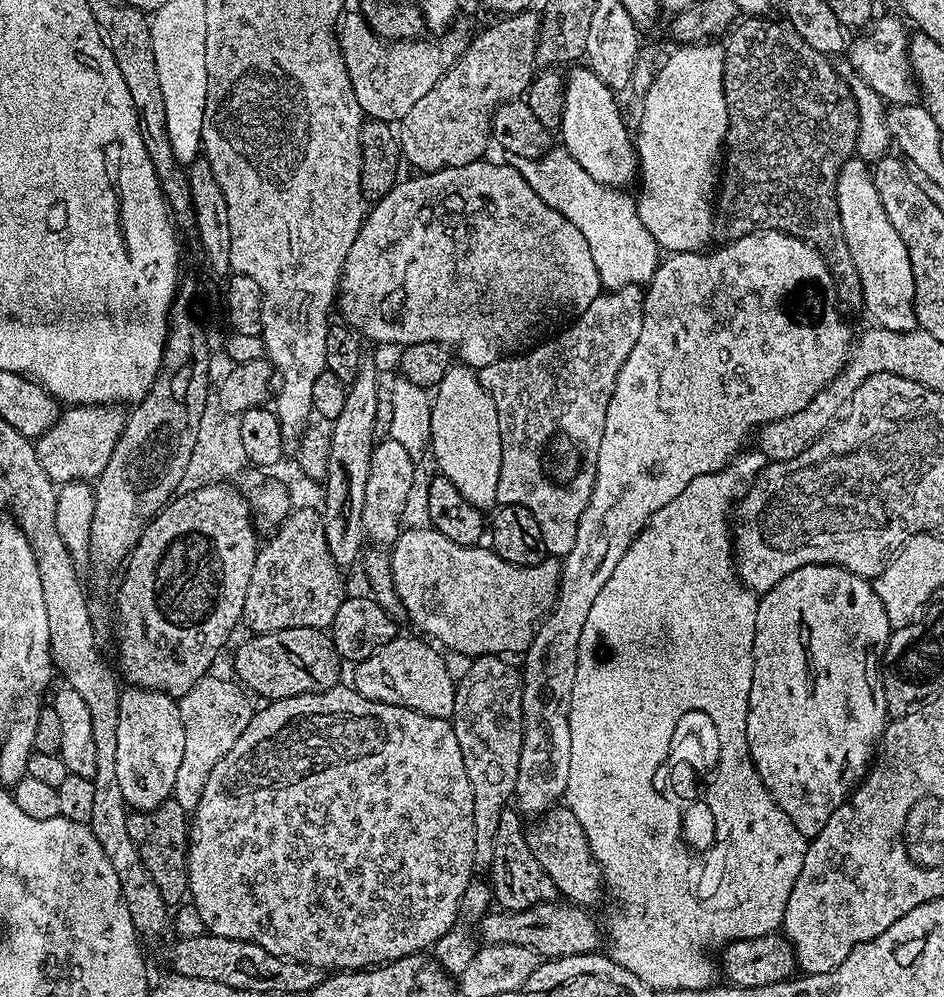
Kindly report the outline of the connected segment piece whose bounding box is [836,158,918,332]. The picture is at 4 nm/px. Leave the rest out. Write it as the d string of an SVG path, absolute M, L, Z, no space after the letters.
M850 158L840 167L836 201L842 218L842 234L846 234L846 246L850 246L850 258L854 258L858 278L862 278L863 311L872 315L871 323L877 328L915 332L918 317L914 306L914 270L910 266L906 242L898 238L898 230L894 230L894 226L890 226L890 218L886 218L871 167L856 159Z

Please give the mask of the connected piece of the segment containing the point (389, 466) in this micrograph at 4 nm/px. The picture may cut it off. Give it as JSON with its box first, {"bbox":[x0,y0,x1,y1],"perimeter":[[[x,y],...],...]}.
{"bbox":[364,439,418,546],"perimeter":[[[381,439],[373,448],[364,507],[364,531],[369,541],[380,546],[391,546],[396,543],[405,523],[404,511],[407,510],[408,499],[412,496],[416,466],[418,466],[417,461],[407,452],[406,447],[392,439]]]}

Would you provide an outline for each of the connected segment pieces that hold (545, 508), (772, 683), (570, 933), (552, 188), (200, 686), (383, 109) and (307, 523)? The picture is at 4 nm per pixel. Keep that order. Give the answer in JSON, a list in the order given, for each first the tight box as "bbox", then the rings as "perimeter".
[{"bbox":[479,291,644,550],"perimeter":[[[616,291],[601,294],[561,331],[565,331],[561,336],[553,335],[523,354],[479,369],[482,386],[492,395],[498,410],[502,438],[502,470],[496,499],[504,506],[517,504],[531,510],[542,526],[545,549],[551,550],[554,546],[553,533],[562,524],[563,516],[579,517],[588,508],[598,470],[598,446],[602,446],[602,430],[606,430],[606,410],[614,394],[618,372],[630,350],[634,350],[638,334],[642,334],[643,313],[644,292],[638,296],[619,296]]]},{"bbox":[746,564,894,838],"perimeter":[[[811,564],[794,570],[782,582],[778,582],[759,597],[756,605],[756,629],[754,630],[754,674],[750,686],[750,702],[748,703],[748,717],[746,718],[746,738],[748,739],[748,753],[752,755],[766,790],[778,802],[782,810],[798,826],[798,830],[811,838],[816,836],[830,822],[830,814],[838,810],[848,799],[850,790],[864,779],[874,760],[874,753],[881,743],[884,729],[890,719],[886,690],[882,675],[882,653],[888,646],[888,637],[894,629],[886,616],[886,606],[882,606],[882,598],[878,598],[871,579],[854,574],[850,570],[840,568],[836,564]]]},{"bbox":[478,902,602,958],"perimeter":[[[541,902],[533,904],[531,908],[521,912],[507,910],[492,910],[481,917],[478,928],[484,931],[484,944],[517,944],[534,950],[541,958],[559,958],[562,956],[581,956],[587,952],[595,953],[599,944],[602,944],[602,928],[592,921],[591,911],[571,902]]]},{"bbox":[512,146,662,289],"perimeter":[[[563,146],[553,147],[543,156],[516,160],[512,168],[518,170],[526,182],[530,182],[530,190],[534,190],[542,202],[558,210],[570,222],[574,222],[578,230],[582,230],[582,238],[586,238],[586,246],[590,246],[594,266],[598,266],[600,283],[605,289],[644,286],[652,279],[661,262],[662,252],[656,247],[646,226],[642,226],[635,199],[624,193],[627,191],[594,182],[594,178],[590,178],[590,174],[586,174],[586,170],[574,162]]]},{"bbox":[172,675,254,814],"perimeter":[[[216,675],[204,676],[178,700],[186,746],[182,750],[182,766],[178,766],[178,778],[174,782],[172,796],[178,806],[182,806],[189,814],[195,813],[202,798],[202,789],[206,787],[206,778],[210,778],[210,770],[214,770],[214,766],[218,766],[230,746],[234,746],[234,742],[242,738],[242,730],[250,726],[254,711],[254,705],[247,700],[249,697],[239,683],[231,679],[223,680]]]},{"bbox":[338,11,466,122],"perimeter":[[[345,11],[338,25],[340,53],[346,62],[346,70],[350,74],[350,86],[354,90],[354,98],[358,98],[358,106],[364,111],[365,117],[399,122],[406,114],[410,114],[410,109],[428,91],[434,90],[434,86],[447,74],[448,67],[464,53],[466,36],[454,31],[448,30],[439,38],[400,39],[389,42],[387,39],[381,39],[359,11]]]},{"bbox":[243,508,346,634],"perimeter":[[[300,508],[293,511],[284,523],[275,529],[276,532],[268,541],[263,541],[257,551],[254,570],[250,574],[250,586],[246,590],[243,623],[252,627],[256,634],[267,634],[291,628],[323,628],[331,629],[334,614],[338,614],[338,606],[346,599],[344,580],[340,577],[341,565],[336,563],[330,554],[330,546],[326,540],[324,518],[319,511],[312,508]]]}]

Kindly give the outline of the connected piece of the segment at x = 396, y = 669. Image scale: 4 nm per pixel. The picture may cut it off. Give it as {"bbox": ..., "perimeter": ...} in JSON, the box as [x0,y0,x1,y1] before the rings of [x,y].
{"bbox":[354,635,457,720],"perimeter":[[[397,635],[395,640],[386,642],[386,646],[370,654],[370,658],[359,661],[355,665],[354,687],[357,692],[374,702],[402,706],[447,720],[455,708],[457,681],[452,680],[447,662],[440,657],[441,649],[433,646],[427,639],[416,636]]]}

